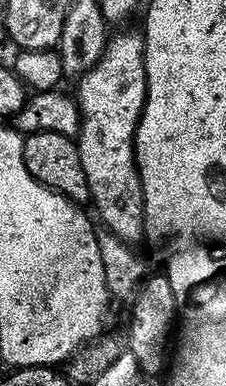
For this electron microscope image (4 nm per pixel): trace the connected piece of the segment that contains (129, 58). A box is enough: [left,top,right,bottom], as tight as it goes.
[74,30,146,244]

